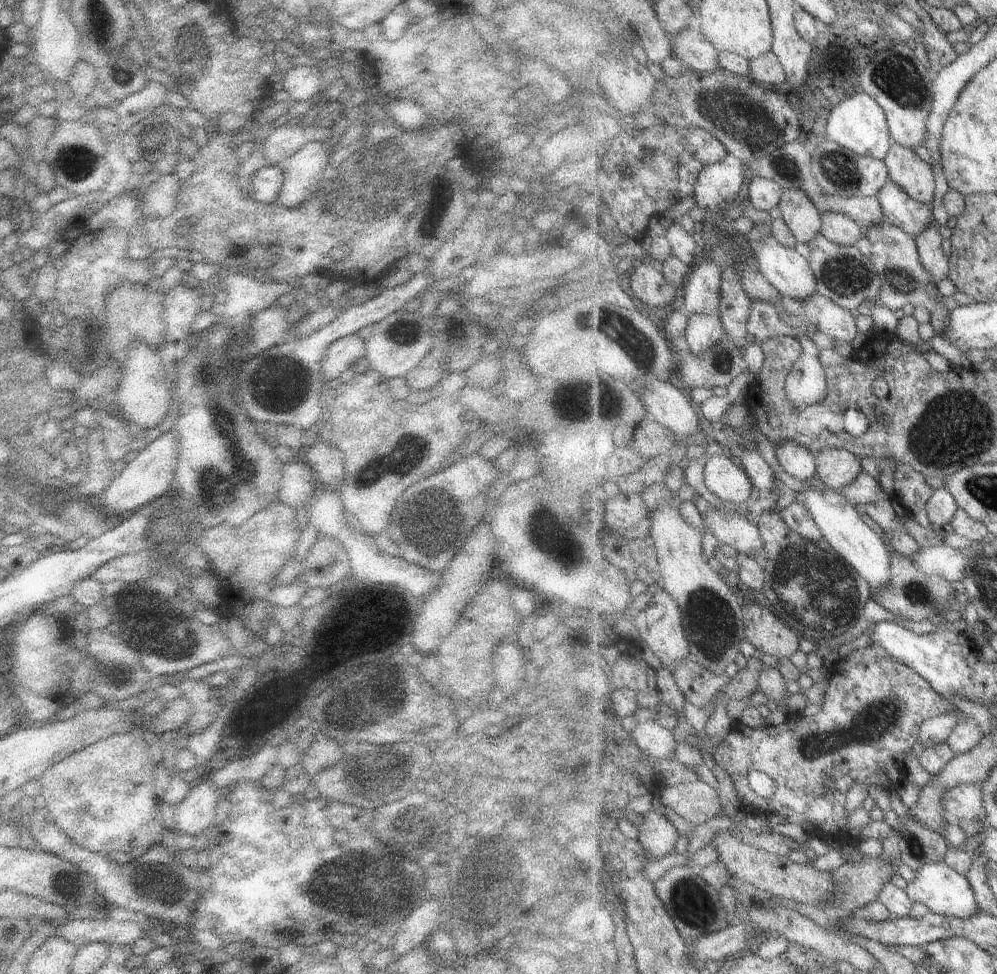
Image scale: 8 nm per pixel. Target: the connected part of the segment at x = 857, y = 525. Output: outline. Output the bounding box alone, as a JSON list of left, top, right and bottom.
[796,476,891,592]

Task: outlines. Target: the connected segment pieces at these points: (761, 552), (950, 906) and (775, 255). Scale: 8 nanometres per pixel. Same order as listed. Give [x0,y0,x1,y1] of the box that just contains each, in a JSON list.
[[704,506,769,568],[908,863,981,919],[754,232,818,301]]

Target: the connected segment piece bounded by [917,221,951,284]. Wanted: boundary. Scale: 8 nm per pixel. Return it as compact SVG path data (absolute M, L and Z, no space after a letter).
M935 221L918 238L921 261L932 274L934 282L940 284L942 280L949 278L951 258L944 252L942 242L944 238L940 234L940 224Z

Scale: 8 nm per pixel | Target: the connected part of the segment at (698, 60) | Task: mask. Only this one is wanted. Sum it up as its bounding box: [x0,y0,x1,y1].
[671,26,722,72]

